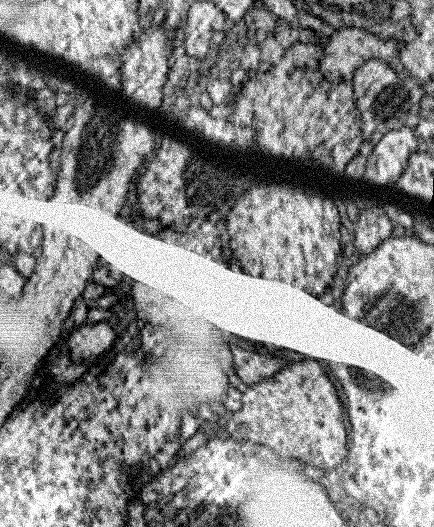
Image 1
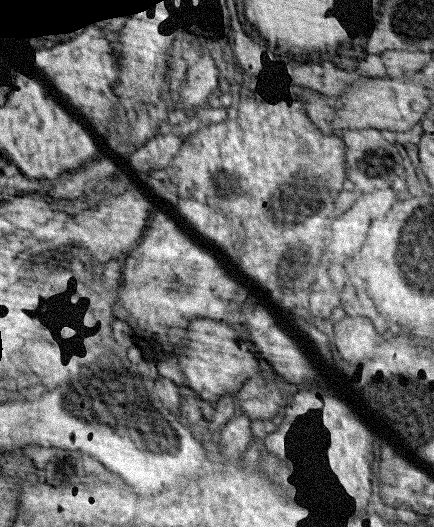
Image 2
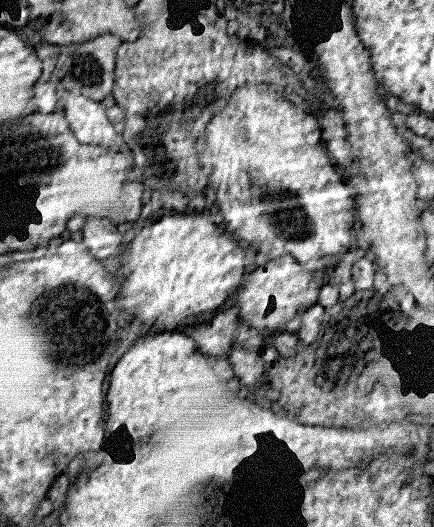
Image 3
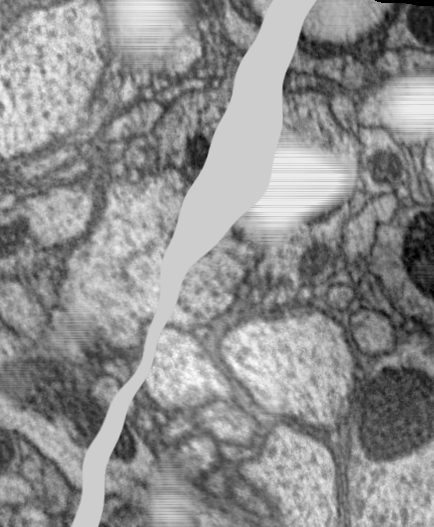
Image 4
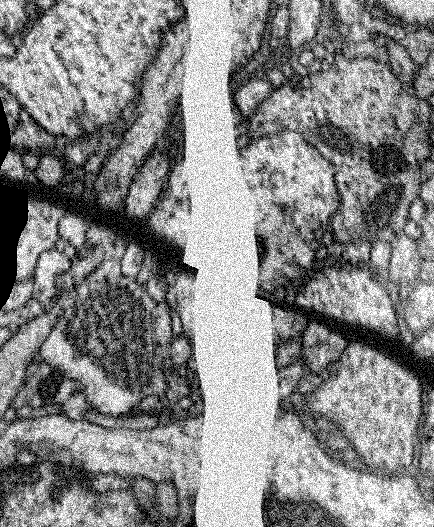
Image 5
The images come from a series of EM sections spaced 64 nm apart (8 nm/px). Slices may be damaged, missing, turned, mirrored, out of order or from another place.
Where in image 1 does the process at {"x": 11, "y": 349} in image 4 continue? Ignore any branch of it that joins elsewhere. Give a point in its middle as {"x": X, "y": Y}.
{"x": 2, "y": 289}

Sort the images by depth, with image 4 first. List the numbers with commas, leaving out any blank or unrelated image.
4, 2, 5, 3, 1

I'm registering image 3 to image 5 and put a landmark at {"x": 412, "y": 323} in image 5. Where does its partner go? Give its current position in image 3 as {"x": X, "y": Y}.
{"x": 105, "y": 252}

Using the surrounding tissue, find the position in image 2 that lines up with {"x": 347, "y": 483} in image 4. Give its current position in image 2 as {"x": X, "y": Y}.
{"x": 380, "y": 450}

